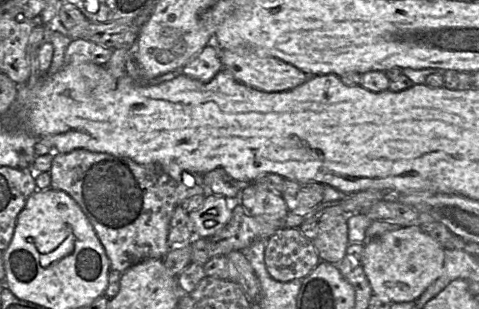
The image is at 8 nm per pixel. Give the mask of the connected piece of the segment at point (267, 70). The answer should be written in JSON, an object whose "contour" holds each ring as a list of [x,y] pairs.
{"contour":[[[251,49],[220,50],[224,69],[240,83],[264,92],[283,92],[303,84],[308,76],[272,56],[257,56]]]}

